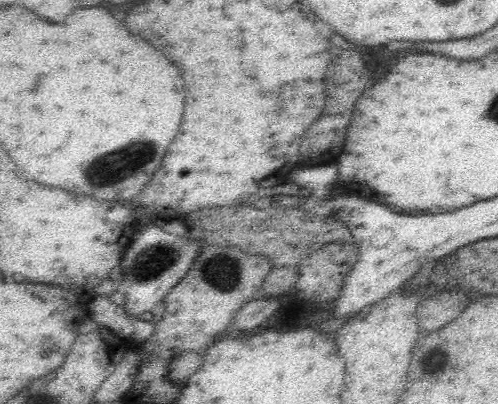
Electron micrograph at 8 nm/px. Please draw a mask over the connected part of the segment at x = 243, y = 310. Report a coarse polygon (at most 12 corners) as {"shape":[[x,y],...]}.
{"shape":[[257,296],[235,314],[231,330],[257,328],[279,300]]}

